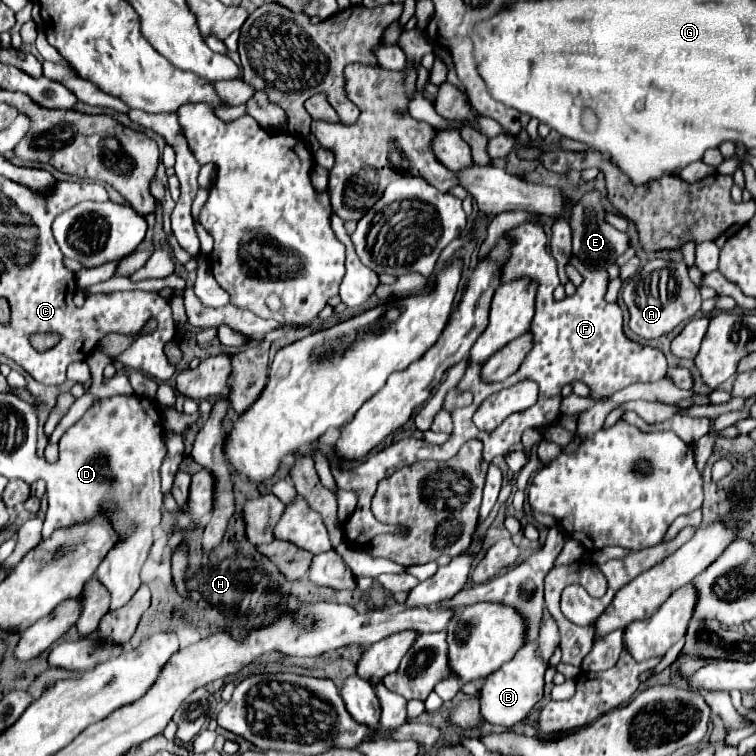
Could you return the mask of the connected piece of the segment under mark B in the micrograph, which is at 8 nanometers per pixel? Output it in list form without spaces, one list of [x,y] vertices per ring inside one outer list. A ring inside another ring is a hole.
[[[550,618],[550,620],[542,622],[540,638],[534,644],[520,648],[512,660],[502,664],[502,668],[498,668],[498,672],[490,674],[484,680],[482,690],[480,690],[480,714],[482,714],[482,718],[488,720],[490,724],[500,724],[506,728],[522,722],[528,716],[528,712],[532,710],[532,706],[542,698],[546,662],[550,660],[556,646],[558,646],[558,626]]]

